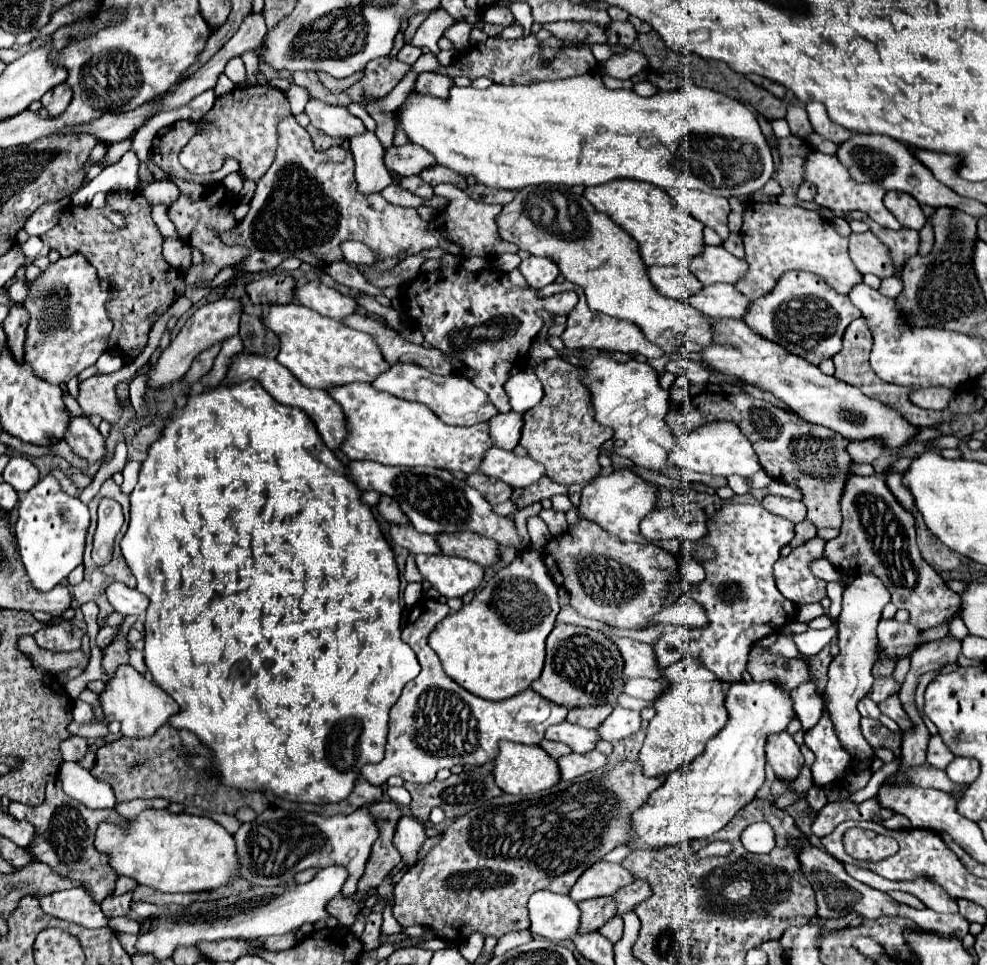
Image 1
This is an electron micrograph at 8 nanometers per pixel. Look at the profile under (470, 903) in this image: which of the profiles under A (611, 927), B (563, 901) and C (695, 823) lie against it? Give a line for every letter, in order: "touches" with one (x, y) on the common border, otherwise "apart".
A: apart
B: touches (535, 892)
C: touches (639, 806)

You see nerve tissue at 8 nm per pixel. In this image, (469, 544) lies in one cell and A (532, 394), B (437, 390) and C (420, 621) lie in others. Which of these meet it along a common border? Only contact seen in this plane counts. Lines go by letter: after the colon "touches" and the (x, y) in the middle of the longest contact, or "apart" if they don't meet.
A: apart
B: apart
C: apart

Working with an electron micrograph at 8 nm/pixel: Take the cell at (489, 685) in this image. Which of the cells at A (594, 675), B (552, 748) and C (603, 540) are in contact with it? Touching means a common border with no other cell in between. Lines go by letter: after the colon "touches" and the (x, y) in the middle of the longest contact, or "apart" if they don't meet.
A: touches (545, 655)
B: apart
C: touches (548, 570)

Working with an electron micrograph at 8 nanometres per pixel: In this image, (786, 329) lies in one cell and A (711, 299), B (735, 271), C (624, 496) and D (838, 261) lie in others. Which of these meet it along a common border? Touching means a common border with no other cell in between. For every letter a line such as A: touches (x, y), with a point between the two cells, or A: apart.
A: touches (748, 309)
B: apart
C: apart
D: touches (810, 272)

